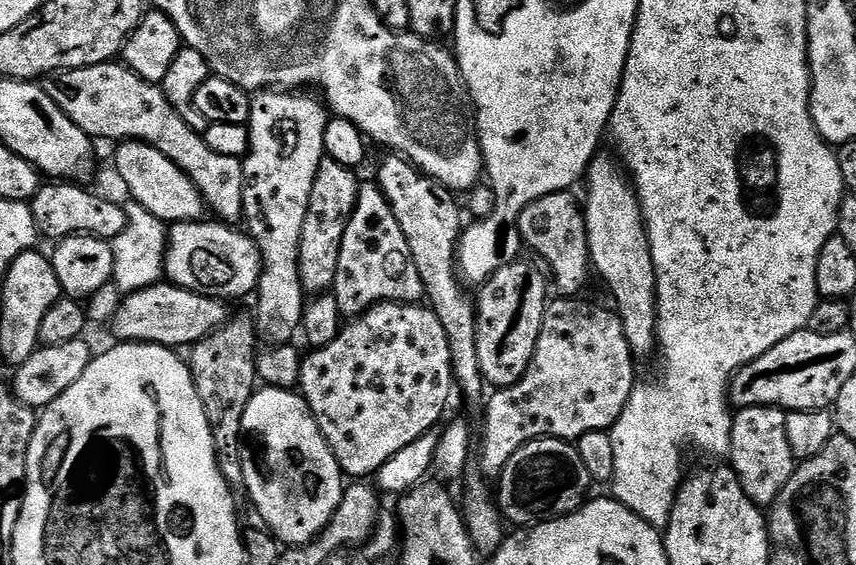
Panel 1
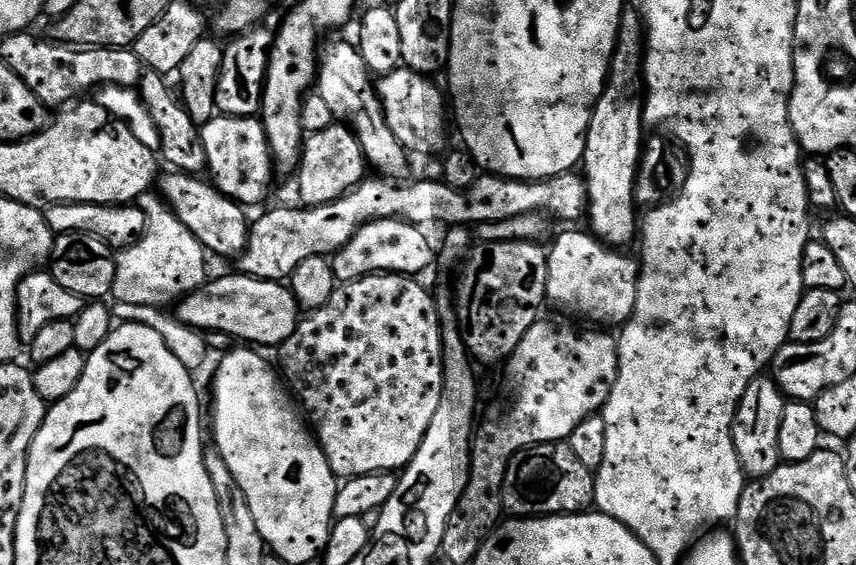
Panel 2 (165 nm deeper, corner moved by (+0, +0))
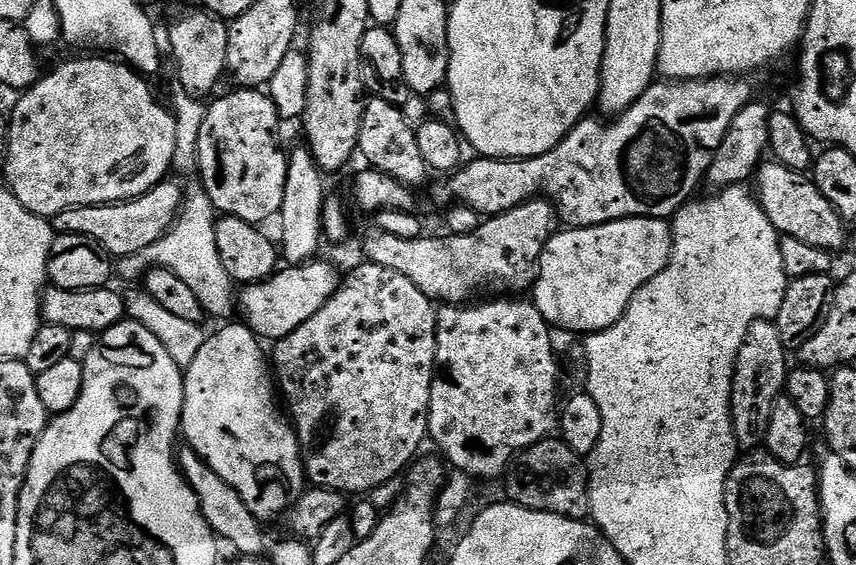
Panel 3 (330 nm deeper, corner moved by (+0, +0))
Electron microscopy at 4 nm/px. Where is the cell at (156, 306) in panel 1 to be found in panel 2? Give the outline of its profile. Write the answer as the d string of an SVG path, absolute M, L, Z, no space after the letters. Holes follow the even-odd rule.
M235 275L209 279L201 288L179 301L174 315L186 326L198 328L203 333L222 331L248 346L284 344L302 319L302 309L296 303L291 287L278 280Z

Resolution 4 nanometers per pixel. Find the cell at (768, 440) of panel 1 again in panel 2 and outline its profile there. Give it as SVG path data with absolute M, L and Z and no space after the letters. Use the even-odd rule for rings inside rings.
M771 375L755 376L750 386L746 386L746 394L742 394L732 427L734 450L738 450L738 462L742 462L745 477L757 480L770 474L781 464L778 430L782 426L782 410L785 403L786 397Z

